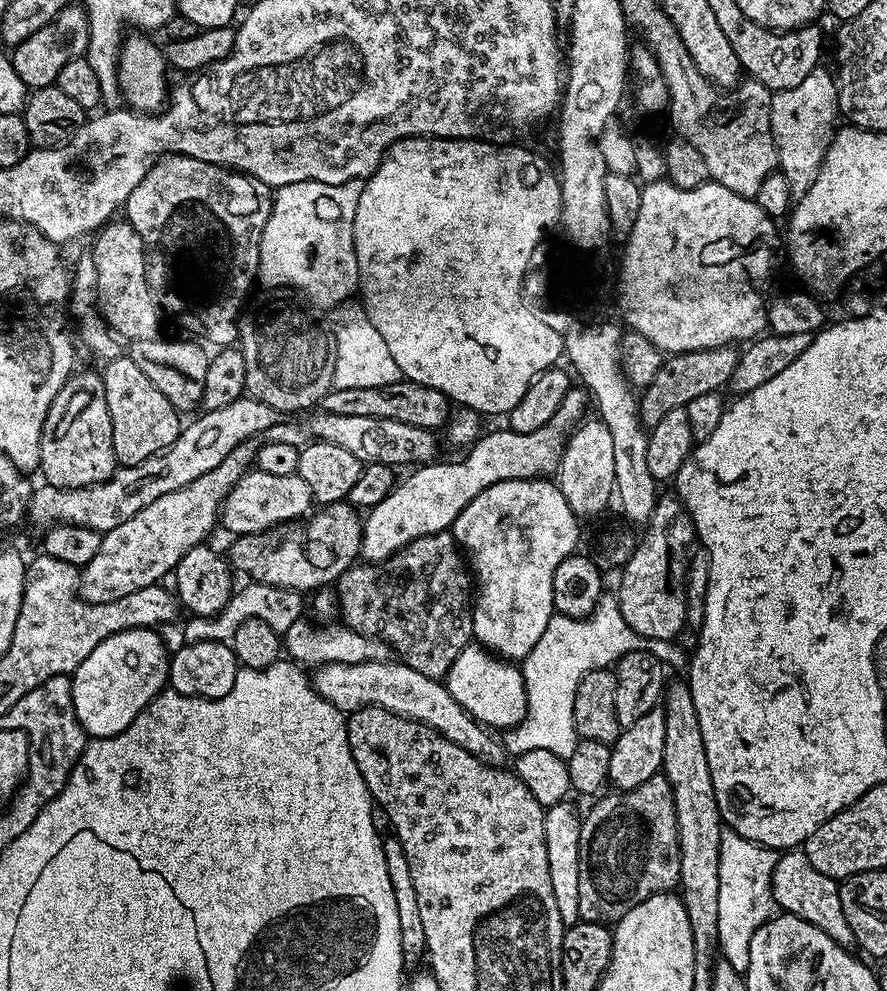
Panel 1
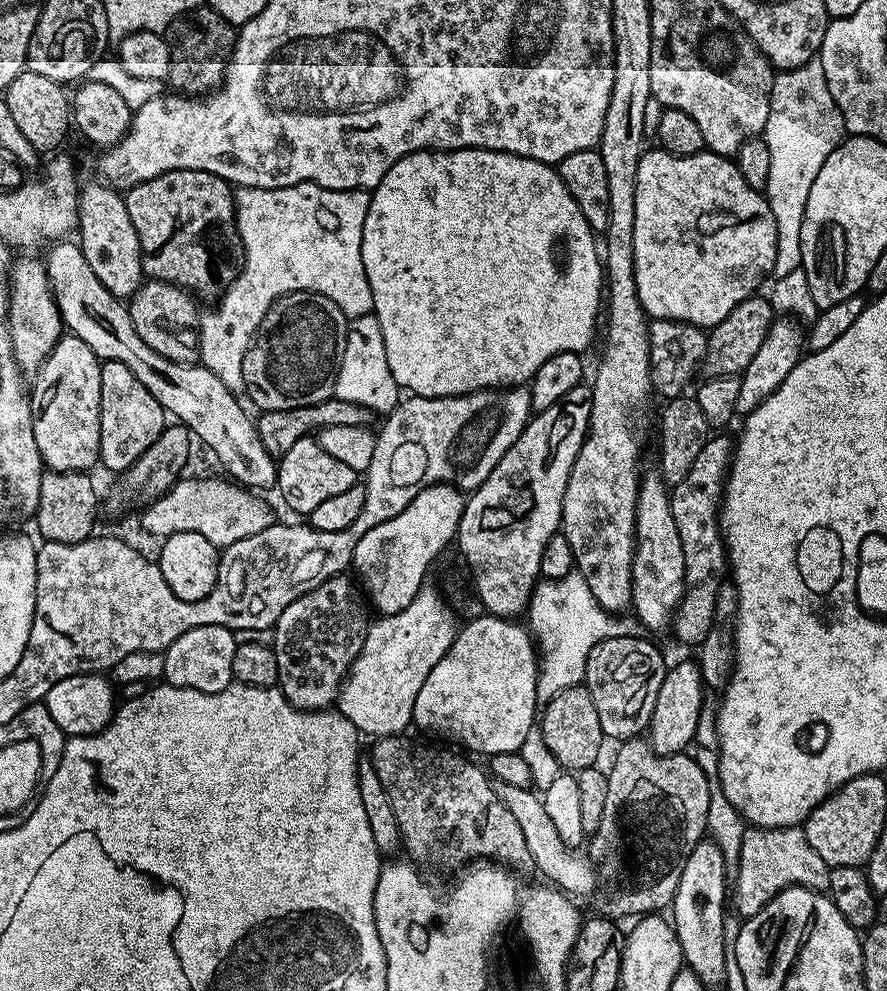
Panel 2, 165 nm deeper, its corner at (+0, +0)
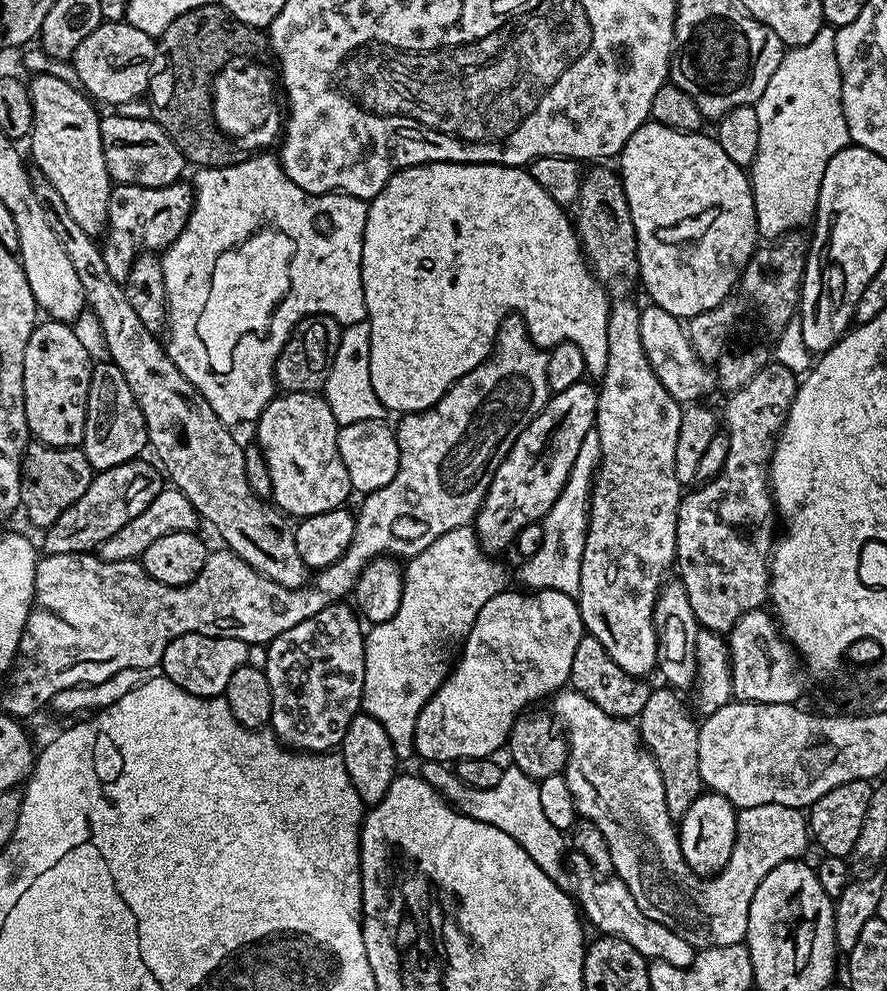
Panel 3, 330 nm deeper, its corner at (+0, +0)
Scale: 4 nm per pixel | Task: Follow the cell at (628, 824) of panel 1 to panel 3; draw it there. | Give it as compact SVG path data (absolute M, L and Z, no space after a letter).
M653 687L649 691L646 706L642 706L638 717L638 727L640 737L644 739L644 747L656 759L656 765L662 774L666 806L672 811L673 817L679 818L684 816L686 810L690 810L690 806L702 795L698 768L700 724L690 708L688 713L688 708L680 697L683 695L677 689L659 687Z

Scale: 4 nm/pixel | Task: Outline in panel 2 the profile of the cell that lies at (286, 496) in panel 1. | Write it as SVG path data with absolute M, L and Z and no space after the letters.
M180 478L167 493L143 509L145 512L140 520L141 526L157 538L173 536L175 532L202 534L202 538L210 538L212 544L223 550L242 538L250 538L250 534L266 530L273 524L272 508L260 497L263 495L235 482L224 480Z

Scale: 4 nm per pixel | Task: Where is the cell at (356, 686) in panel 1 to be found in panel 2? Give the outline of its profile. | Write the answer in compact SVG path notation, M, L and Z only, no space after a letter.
M497 783L495 790L498 798L506 806L506 810L510 810L510 814L514 814L515 820L518 821L518 826L526 837L526 848L532 854L532 864L548 879L545 881L551 882L561 892L571 894L573 897L588 895L591 897L598 888L596 869L583 851L562 842L562 834L558 834L554 821L550 819L550 814L546 814L543 799L537 793L535 796L531 787L519 788Z

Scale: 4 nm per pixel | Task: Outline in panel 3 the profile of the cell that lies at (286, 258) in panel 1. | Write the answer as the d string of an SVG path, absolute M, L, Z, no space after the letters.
M253 154L247 158L228 162L225 168L213 166L201 168L195 174L194 179L194 203L192 212L188 215L186 226L182 234L164 249L162 259L164 261L164 281L166 282L166 298L168 299L168 323L166 333L166 347L168 357L182 370L182 374L196 389L210 402L210 410L218 414L223 424L237 426L259 420L262 410L271 402L277 391L275 374L276 360L282 354L294 326L302 318L307 316L333 316L341 324L357 324L367 320L366 294L362 290L362 238L366 230L366 218L368 217L368 204L359 200L356 196L345 196L335 192L326 192L323 196L315 196L306 190L302 190L284 173L284 168L279 159L272 154Z

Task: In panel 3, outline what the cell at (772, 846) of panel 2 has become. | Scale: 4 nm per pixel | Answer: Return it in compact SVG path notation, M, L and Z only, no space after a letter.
M561 690L551 697L550 712L558 721L568 741L568 761L562 773L570 786L570 794L576 803L577 813L602 832L610 848L615 879L620 880L634 894L638 910L654 922L662 922L678 938L686 938L697 950L734 946L741 943L748 934L748 915L754 890L778 866L787 860L801 859L810 848L810 829L805 813L790 806L753 806L736 813L736 841L726 866L715 876L699 876L686 862L680 849L680 838L672 811L666 806L666 790L656 759L644 747L640 729L632 720L623 720L606 714L602 706L594 706L590 698L575 690Z

